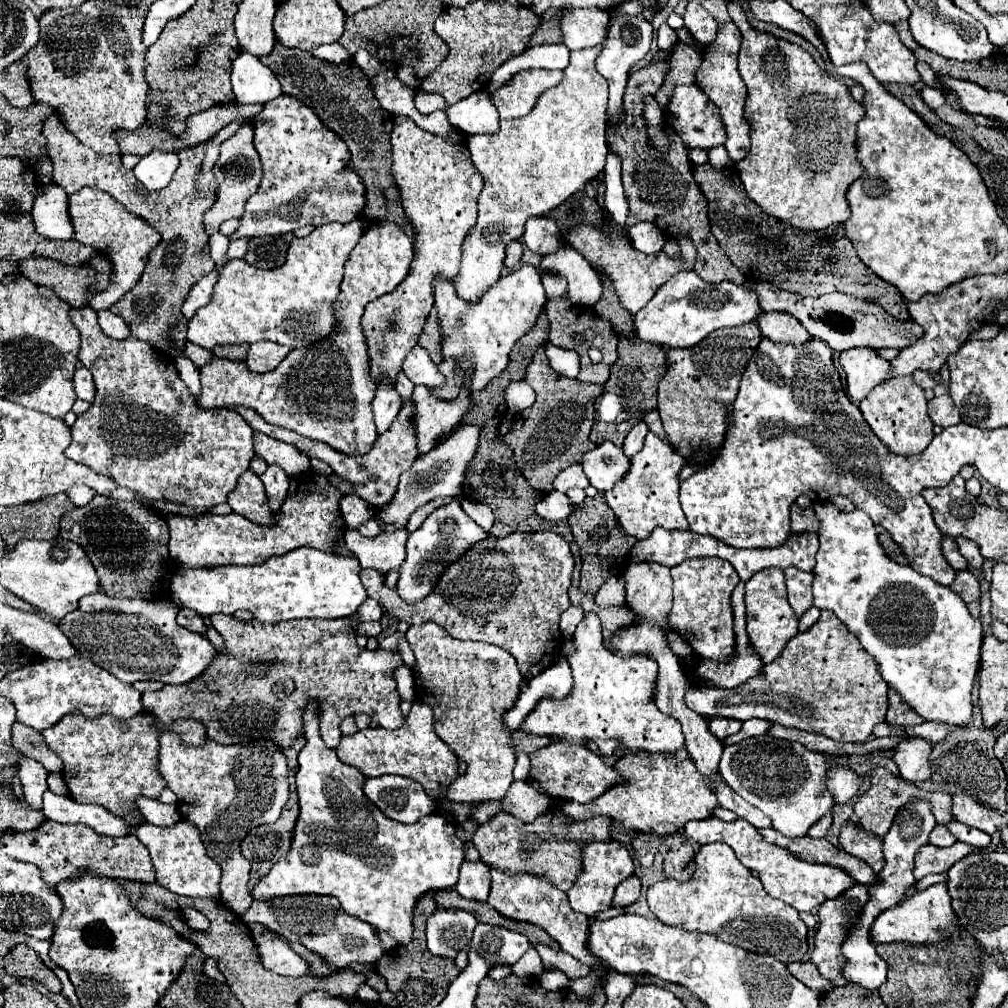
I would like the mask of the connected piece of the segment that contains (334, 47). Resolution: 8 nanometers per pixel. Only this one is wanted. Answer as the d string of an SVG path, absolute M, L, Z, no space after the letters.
M338 43L320 45L320 47L316 47L312 53L314 53L314 57L324 59L324 61L330 61L330 63L342 63L344 59L350 59L350 57L342 51L342 47L340 47Z

